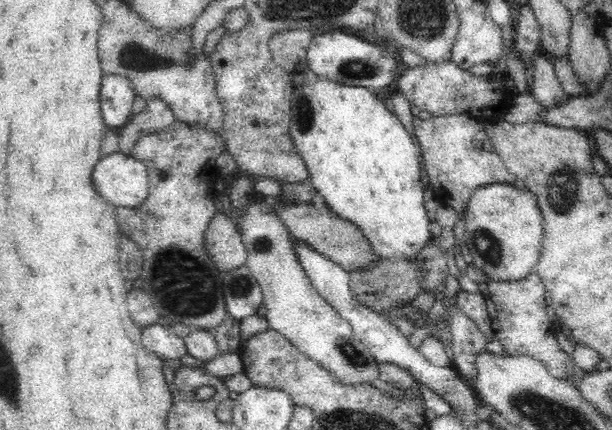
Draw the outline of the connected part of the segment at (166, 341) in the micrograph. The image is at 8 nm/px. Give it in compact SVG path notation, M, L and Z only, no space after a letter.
M157 323L153 327L145 327L141 343L143 343L145 351L149 351L151 355L157 355L165 361L167 359L181 359L183 355L187 355L185 339L179 337L171 325L163 327Z

